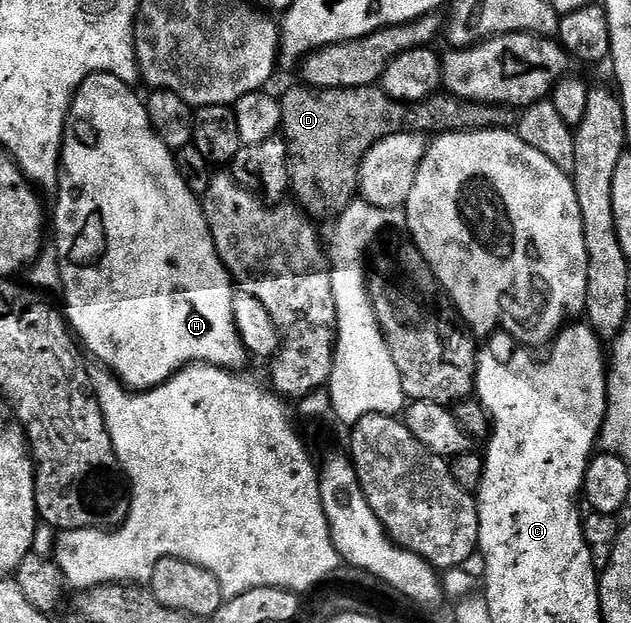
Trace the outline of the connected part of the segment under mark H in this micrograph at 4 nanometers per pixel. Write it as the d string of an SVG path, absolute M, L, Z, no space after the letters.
M91 74L83 84L76 90L72 96L72 106L68 110L68 122L64 126L64 147L60 149L60 181L54 191L54 197L56 197L56 247L54 247L54 253L60 263L60 286L62 291L64 290L64 302L68 305L66 309L66 321L74 331L75 337L79 339L81 343L84 342L88 345L88 350L92 354L96 354L96 358L103 364L111 373L115 374L121 382L124 383L127 389L133 392L139 392L141 390L152 390L156 386L160 386L164 382L168 381L177 374L179 370L184 369L185 366L193 364L207 364L209 366L221 366L224 370L231 370L233 372L243 371L244 356L246 357L246 349L244 343L241 341L241 336L236 326L235 316L235 304L237 291L234 289L234 283L231 276L228 275L228 269L222 264L222 260L218 256L218 252L214 248L214 240L212 239L212 233L208 227L208 221L204 215L204 208L199 197L196 198L192 195L192 190L188 187L186 179L180 175L180 170L176 167L177 155L166 144L162 144L162 140L158 135L152 131L152 125L150 124L150 116L148 115L148 108L143 97L139 98L136 95L137 91L133 87L127 86L122 80L118 80L113 74Z

